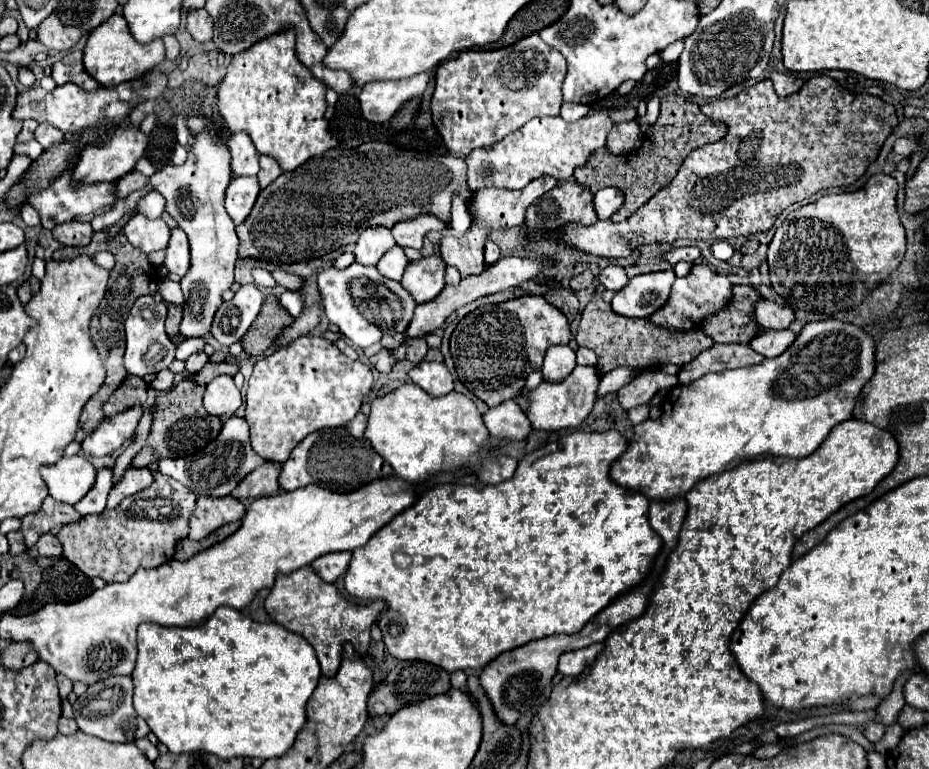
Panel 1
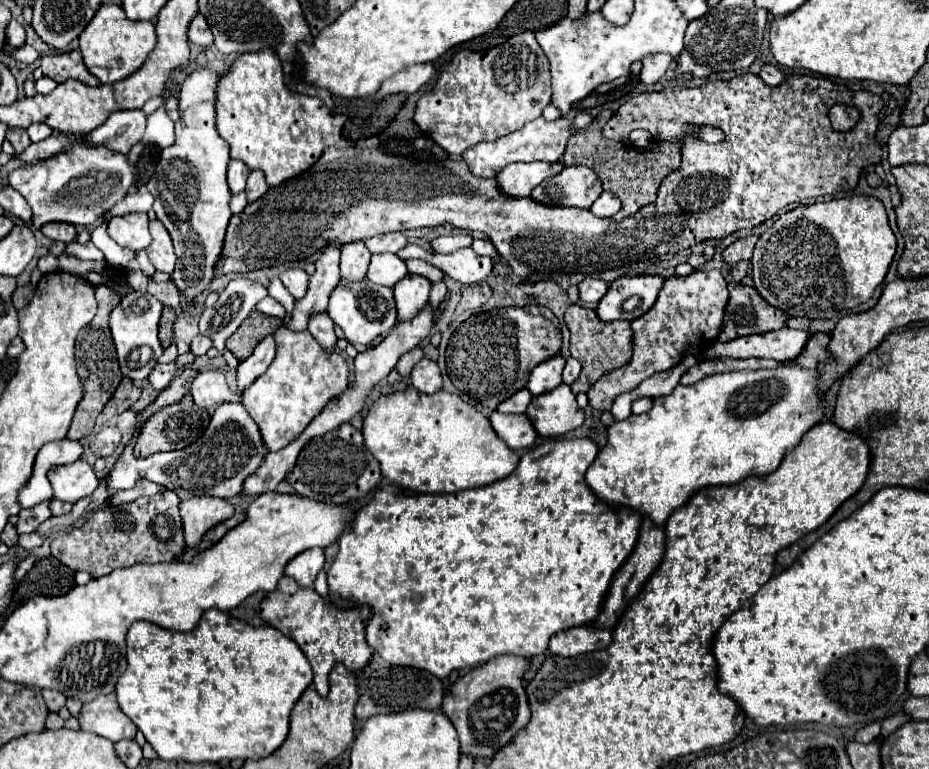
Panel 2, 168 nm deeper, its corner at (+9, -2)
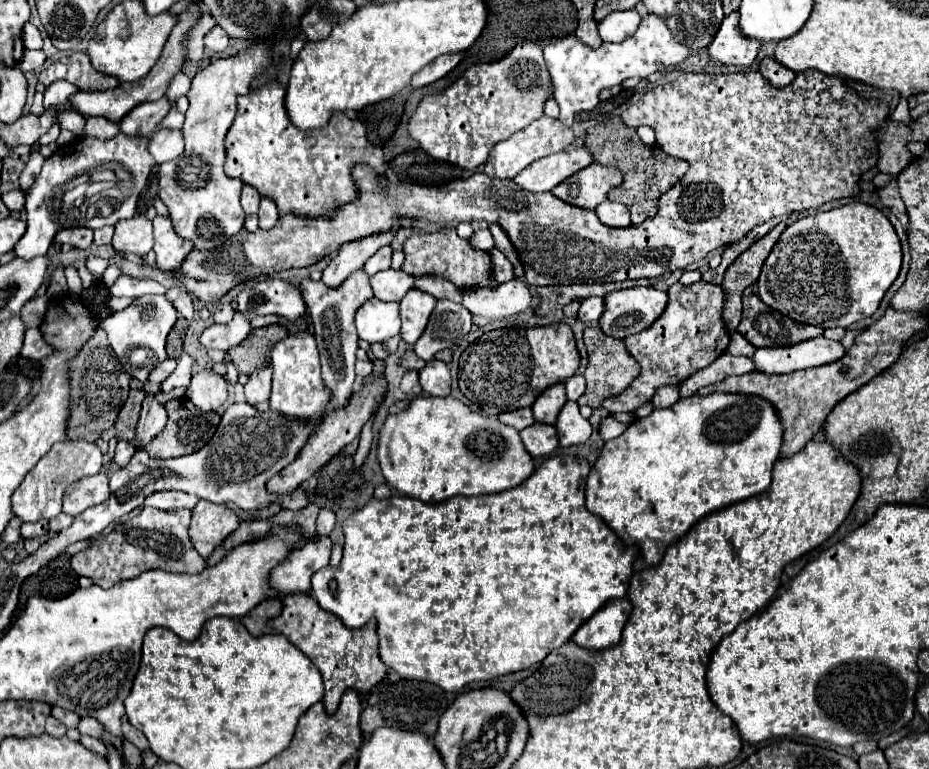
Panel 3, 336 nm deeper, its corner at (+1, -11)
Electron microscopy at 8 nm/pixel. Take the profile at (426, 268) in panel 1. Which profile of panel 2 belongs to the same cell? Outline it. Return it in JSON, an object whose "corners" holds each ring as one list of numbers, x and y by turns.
{"corners":[[406,275,406,279,400,279,394,285,398,321,414,319,422,311,422,307,428,303,430,287,432,283,420,275]]}

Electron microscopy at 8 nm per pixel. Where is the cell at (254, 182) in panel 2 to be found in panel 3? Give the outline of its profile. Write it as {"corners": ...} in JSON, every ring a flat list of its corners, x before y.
{"corners":[[262,196,262,200,260,200,260,210,258,210,258,218,260,218,260,228,262,230,268,230,268,228,272,228,274,224,276,224,276,220,278,220,278,208,276,208,276,204,272,202,272,200,268,200,268,196]]}

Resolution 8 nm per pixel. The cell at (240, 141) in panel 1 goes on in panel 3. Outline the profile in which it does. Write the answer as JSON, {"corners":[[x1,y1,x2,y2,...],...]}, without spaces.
{"corners":[[244,184,242,186,242,208,246,210,246,214,256,214,258,202,260,202,260,194,256,192,256,188,250,188,248,184]]}

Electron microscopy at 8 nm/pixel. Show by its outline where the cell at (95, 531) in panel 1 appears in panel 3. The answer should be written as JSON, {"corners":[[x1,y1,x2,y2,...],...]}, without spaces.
{"corners":[[142,508,138,514,124,518,108,536,94,540,86,550,70,558,70,566,78,576,90,578,102,588,110,588,120,580,136,578,148,570,166,570,166,572,186,572,198,574,206,568,204,558,196,552,188,536,192,512,188,508,178,510,158,510]]}

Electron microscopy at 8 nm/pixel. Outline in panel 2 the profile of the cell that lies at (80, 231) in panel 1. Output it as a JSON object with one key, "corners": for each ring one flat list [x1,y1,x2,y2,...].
{"corners":[[46,223,40,231,52,241,70,243,76,239,76,227,72,223]]}

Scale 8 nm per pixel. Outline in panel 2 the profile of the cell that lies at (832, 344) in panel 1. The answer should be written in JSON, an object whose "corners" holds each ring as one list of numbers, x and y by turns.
{"corners":[[822,333,812,335,814,339,806,345,806,355,778,369,720,373,694,385,678,385,670,395,656,397,648,413,630,415,626,421,612,423,608,427,608,443,586,471,588,487,610,507,628,507,662,527,672,511,688,503,690,497,704,487,734,485,748,477,762,477,776,471,786,451,794,449,804,431,820,423,824,415,824,399,816,389,816,363,830,357,826,351,830,337]]}

